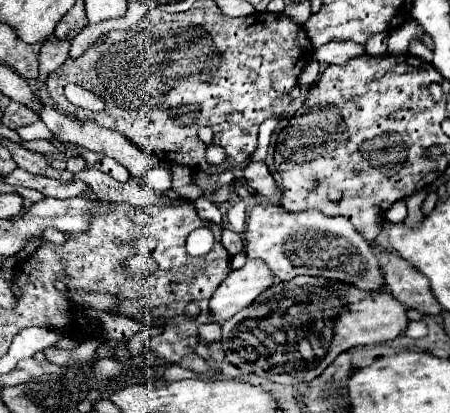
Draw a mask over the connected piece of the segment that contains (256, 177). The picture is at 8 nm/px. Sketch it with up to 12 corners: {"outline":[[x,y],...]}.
{"outline":[[249,162],[243,178],[261,196],[279,188],[265,162]]}

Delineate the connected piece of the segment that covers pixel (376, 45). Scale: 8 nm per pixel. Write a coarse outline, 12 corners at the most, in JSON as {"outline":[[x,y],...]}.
{"outline":[[375,34],[365,44],[367,54],[387,52],[387,34]]}

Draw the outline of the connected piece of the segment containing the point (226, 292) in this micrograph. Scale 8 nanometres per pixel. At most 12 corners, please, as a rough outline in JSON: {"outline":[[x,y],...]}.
{"outline":[[249,258],[217,286],[209,310],[229,320],[273,286],[263,260]]}

